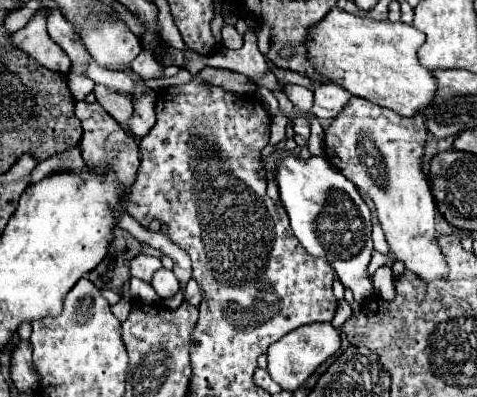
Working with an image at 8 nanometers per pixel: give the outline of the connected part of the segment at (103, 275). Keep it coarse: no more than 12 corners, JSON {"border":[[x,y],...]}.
{"border":[[116,228],[108,256],[88,274],[98,288],[120,292],[140,242]]}

